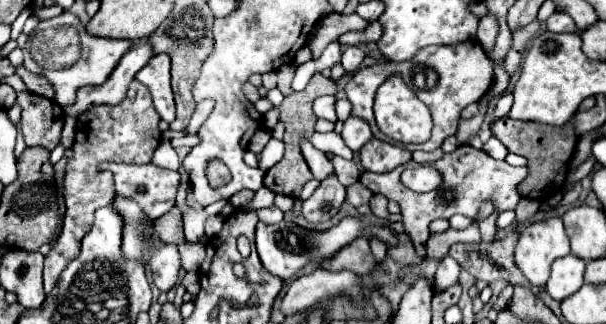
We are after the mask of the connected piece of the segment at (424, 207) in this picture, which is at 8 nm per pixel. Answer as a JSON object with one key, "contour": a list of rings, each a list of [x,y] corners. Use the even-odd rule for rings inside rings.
{"contour":[[[461,144],[455,152],[445,154],[441,160],[435,162],[435,170],[439,170],[443,174],[443,184],[441,188],[429,192],[429,194],[419,194],[409,190],[407,186],[403,186],[401,182],[401,172],[405,168],[415,168],[417,164],[411,160],[391,172],[385,174],[375,174],[375,172],[361,172],[359,182],[369,188],[373,194],[383,194],[387,200],[395,200],[401,208],[401,216],[403,216],[403,226],[405,226],[405,234],[409,236],[409,240],[413,242],[419,258],[425,260],[427,252],[425,252],[425,242],[429,236],[429,224],[437,218],[451,218],[453,214],[463,214],[469,218],[477,218],[479,214],[479,206],[483,200],[493,200],[495,208],[499,212],[503,210],[515,210],[517,202],[519,202],[519,192],[517,186],[525,180],[525,176],[529,174],[527,168],[513,168],[509,166],[505,160],[495,160],[491,158],[487,152],[477,150],[469,144]]]}

